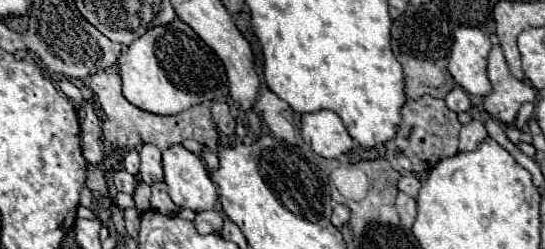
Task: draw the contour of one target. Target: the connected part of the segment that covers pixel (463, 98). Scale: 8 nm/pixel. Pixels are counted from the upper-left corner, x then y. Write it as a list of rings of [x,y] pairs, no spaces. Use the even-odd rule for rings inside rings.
[[[460,87],[452,89],[452,91],[446,95],[444,101],[446,101],[446,105],[448,105],[454,113],[462,113],[462,111],[470,109],[470,99],[468,99],[468,95],[464,93],[464,89],[460,89]]]

